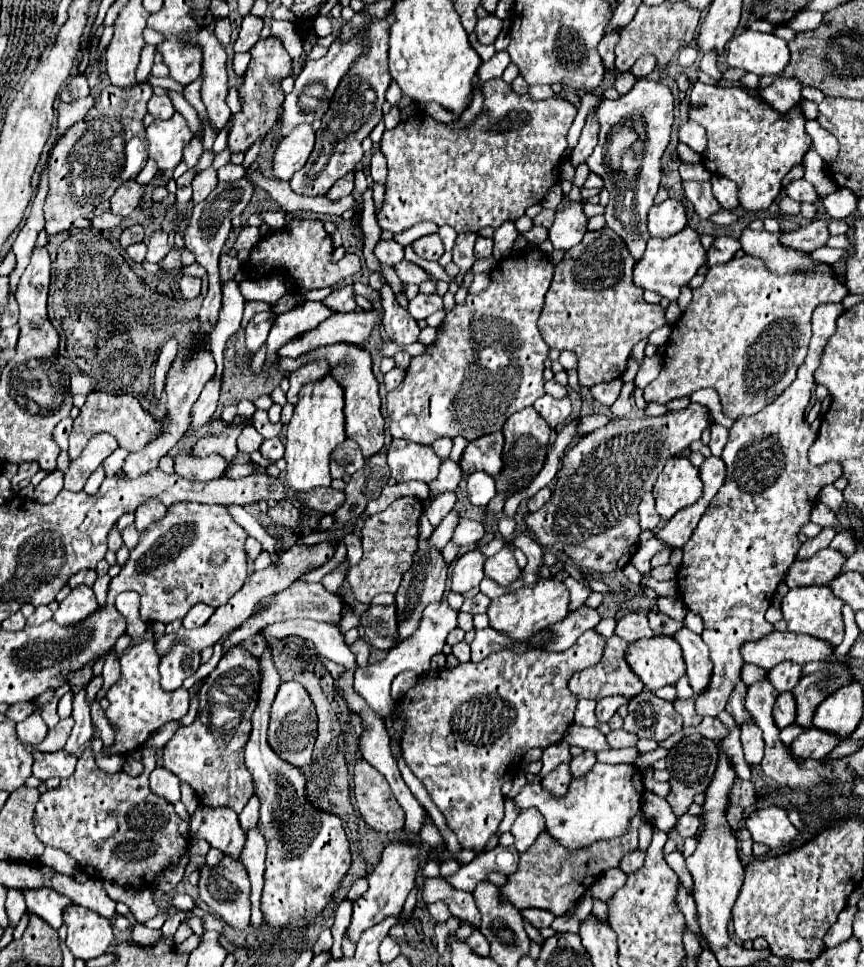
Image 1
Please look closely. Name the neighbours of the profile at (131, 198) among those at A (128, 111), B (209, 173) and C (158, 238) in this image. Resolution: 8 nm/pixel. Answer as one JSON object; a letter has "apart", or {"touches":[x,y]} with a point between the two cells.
{"A":{"touches":[118,186]},"B":"apart","C":"apart"}

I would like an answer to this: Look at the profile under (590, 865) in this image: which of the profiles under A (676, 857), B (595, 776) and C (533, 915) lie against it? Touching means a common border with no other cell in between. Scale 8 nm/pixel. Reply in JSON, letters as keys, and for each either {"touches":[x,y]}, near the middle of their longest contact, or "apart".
{"A":"apart","B":{"touches":[591,843]},"C":{"touches":[540,909]}}

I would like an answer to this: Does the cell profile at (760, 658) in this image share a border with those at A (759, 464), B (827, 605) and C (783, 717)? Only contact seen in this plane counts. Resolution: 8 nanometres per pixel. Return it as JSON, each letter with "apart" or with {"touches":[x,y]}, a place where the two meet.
{"A":{"touches":[752,641]},"B":{"touches":[813,636]},"C":"apart"}

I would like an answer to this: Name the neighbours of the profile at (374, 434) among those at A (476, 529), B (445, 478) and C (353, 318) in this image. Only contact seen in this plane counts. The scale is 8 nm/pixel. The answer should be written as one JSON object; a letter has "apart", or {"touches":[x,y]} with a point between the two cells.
{"A":"apart","B":"apart","C":{"touches":[317,349]}}

